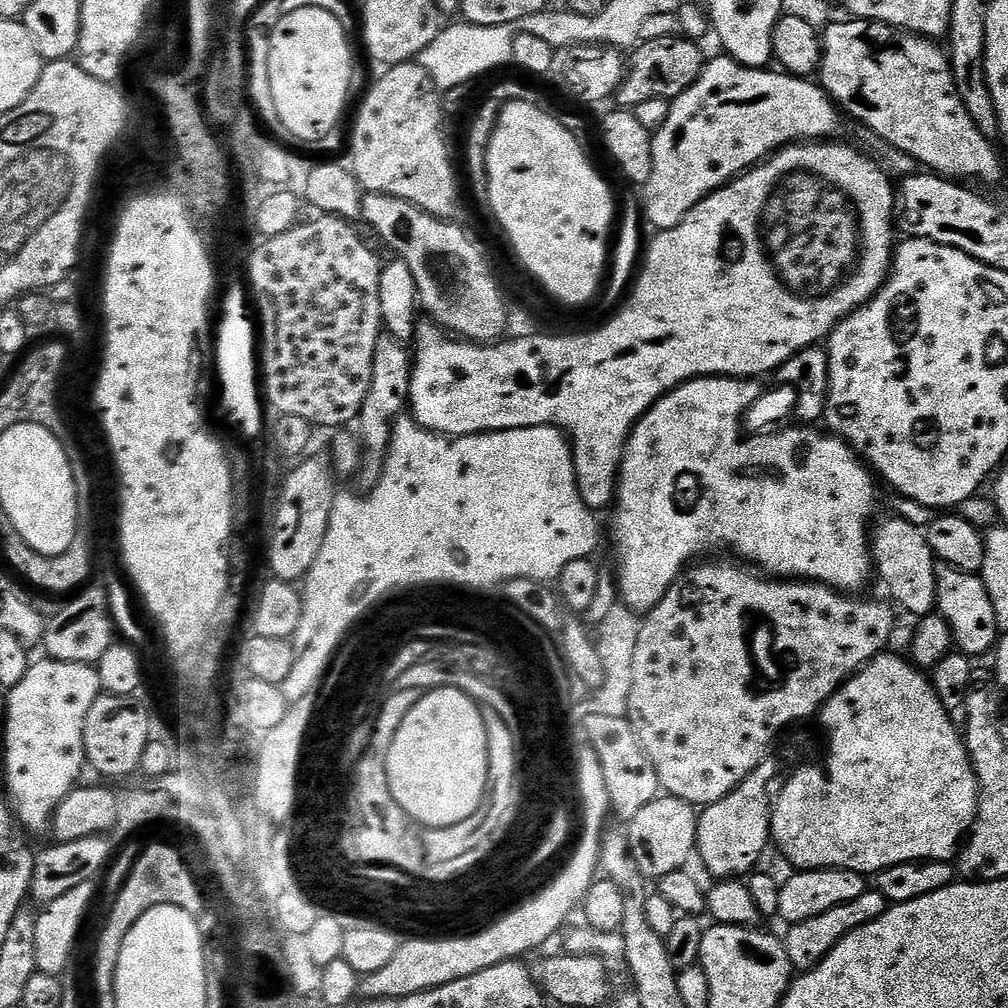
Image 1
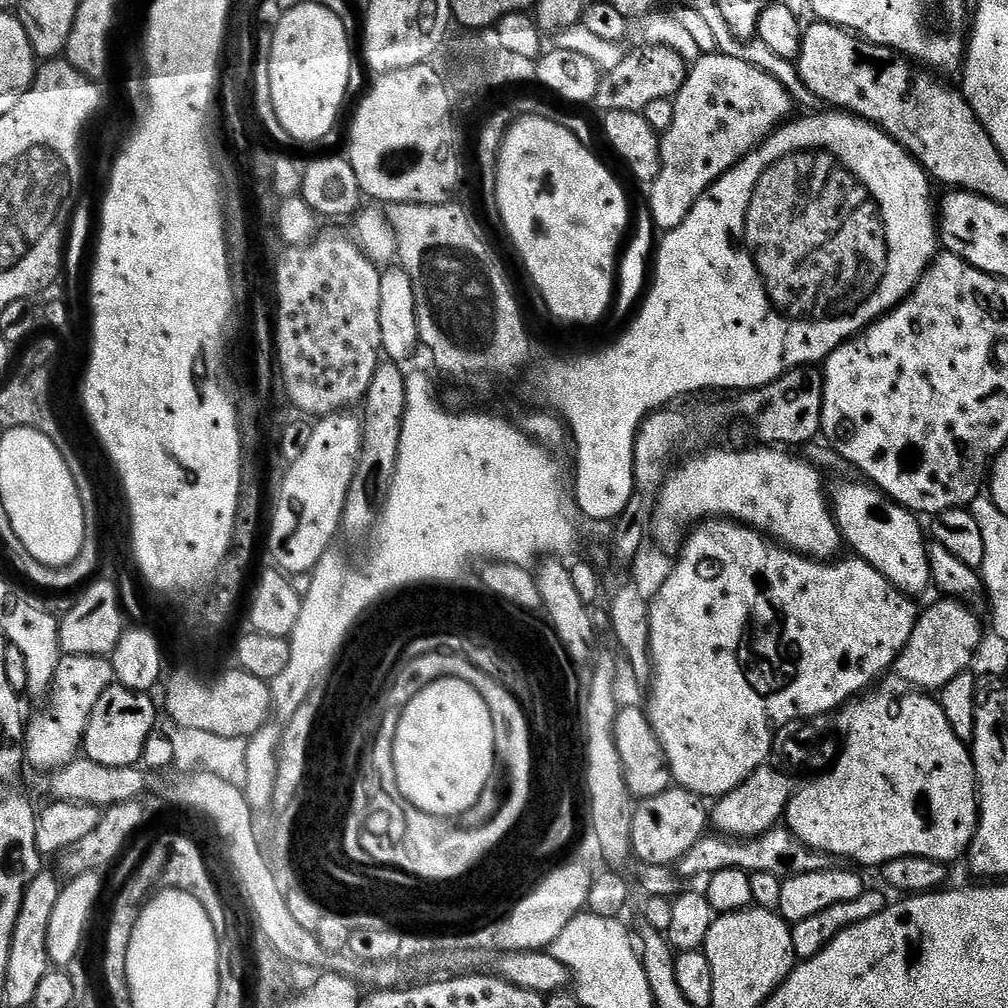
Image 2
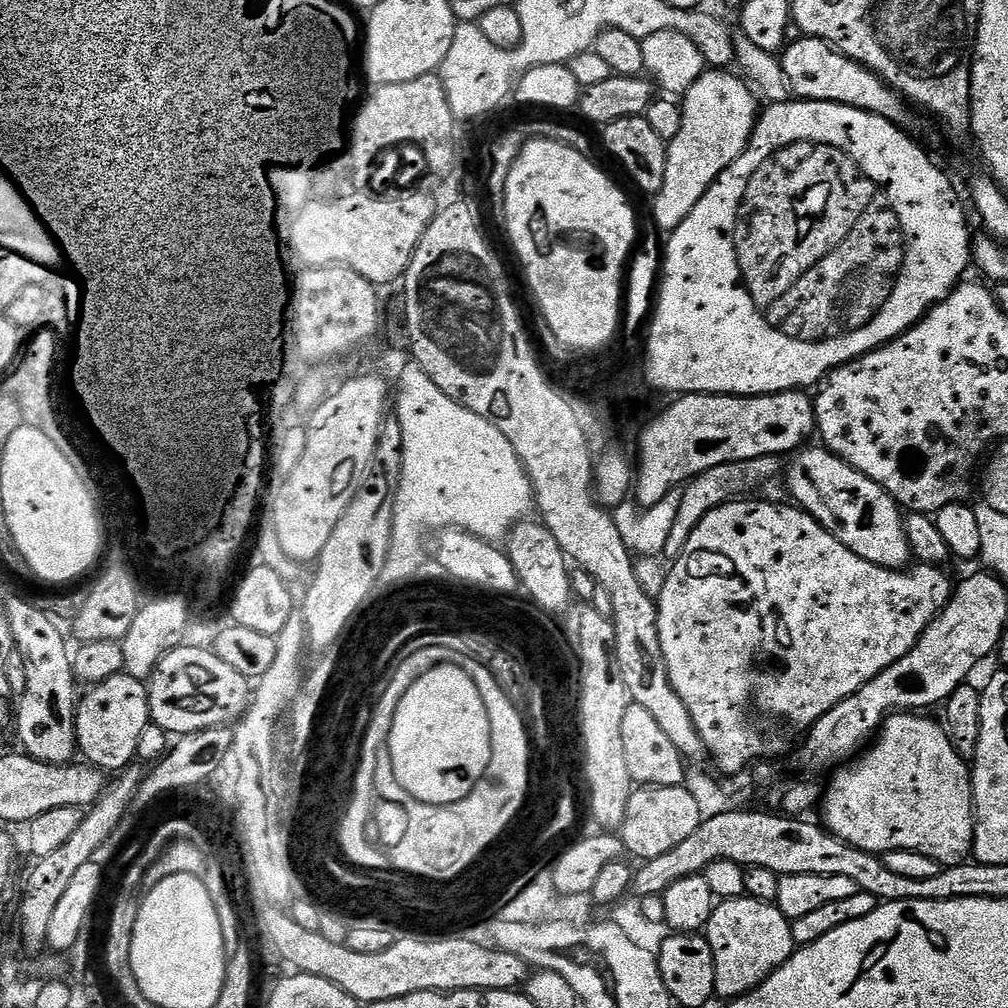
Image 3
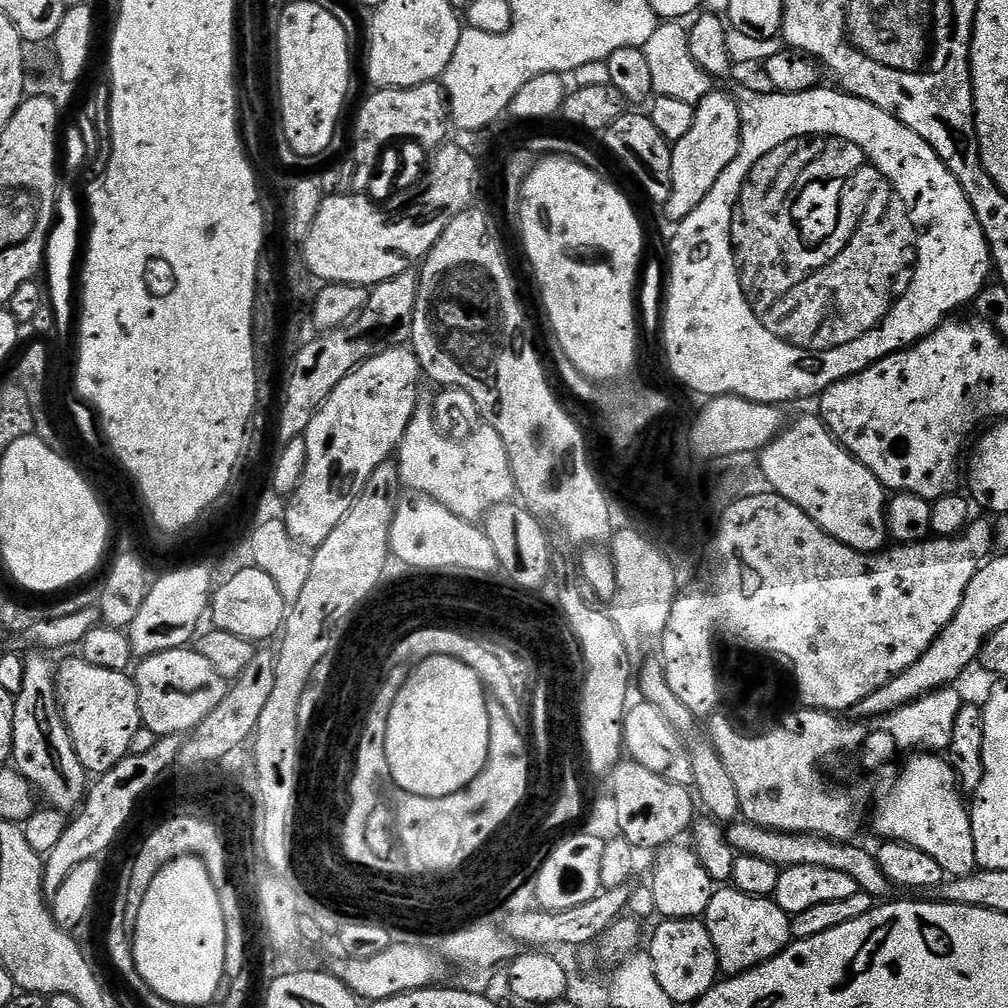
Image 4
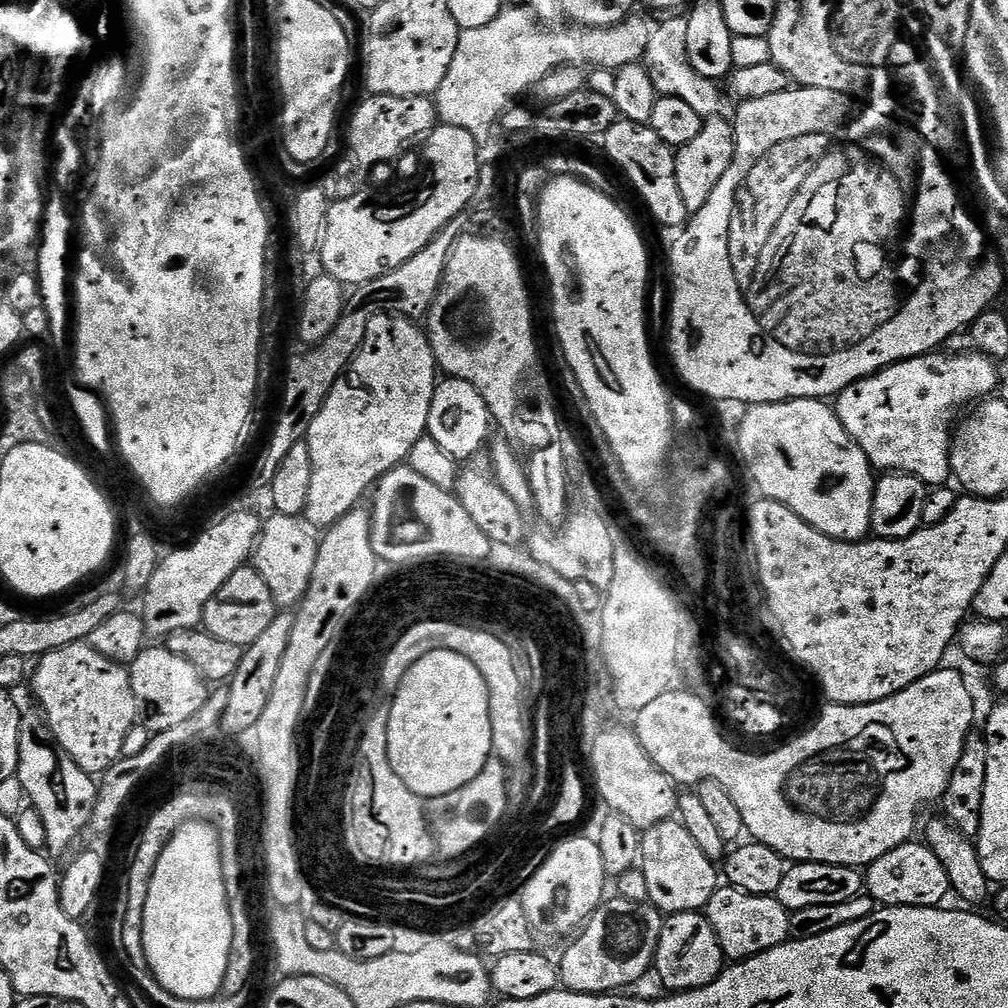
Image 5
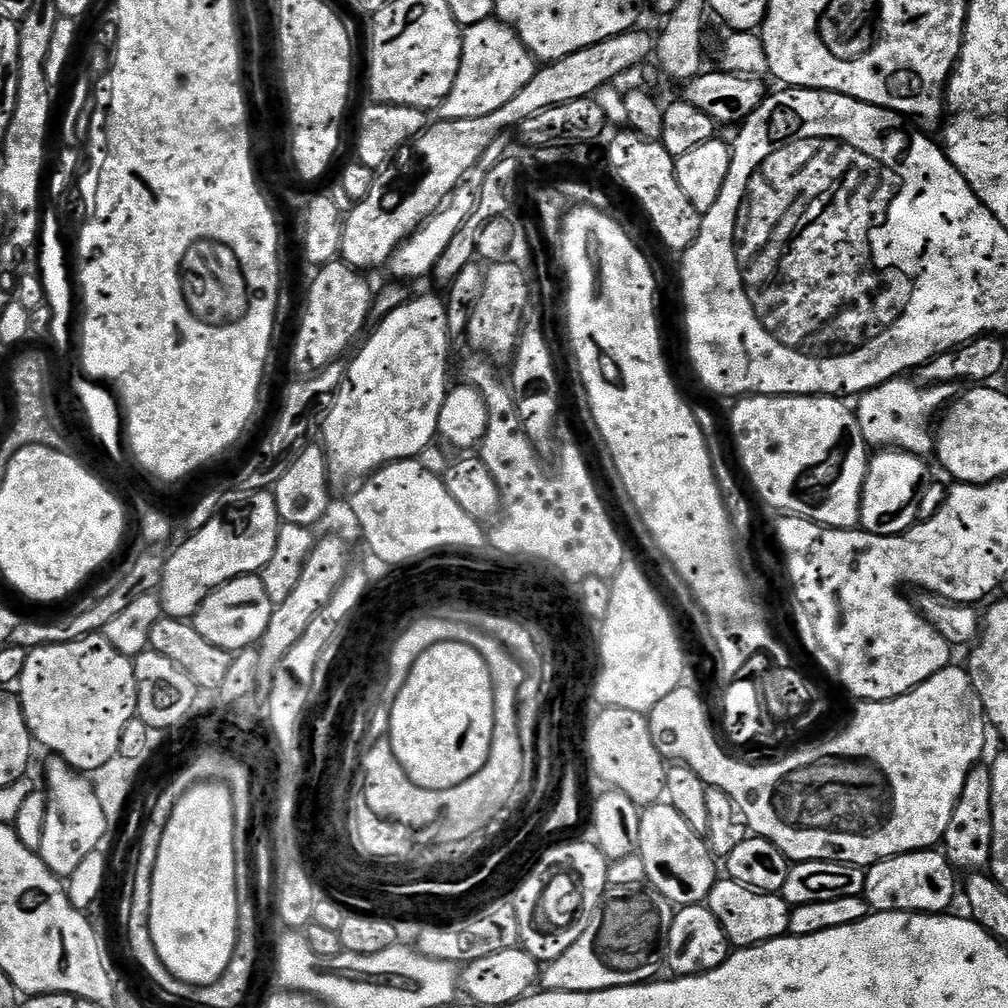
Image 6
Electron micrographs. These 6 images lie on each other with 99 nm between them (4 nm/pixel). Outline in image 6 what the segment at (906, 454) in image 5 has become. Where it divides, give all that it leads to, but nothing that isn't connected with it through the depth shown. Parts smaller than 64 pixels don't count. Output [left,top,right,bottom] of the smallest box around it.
[854,378,958,458]

